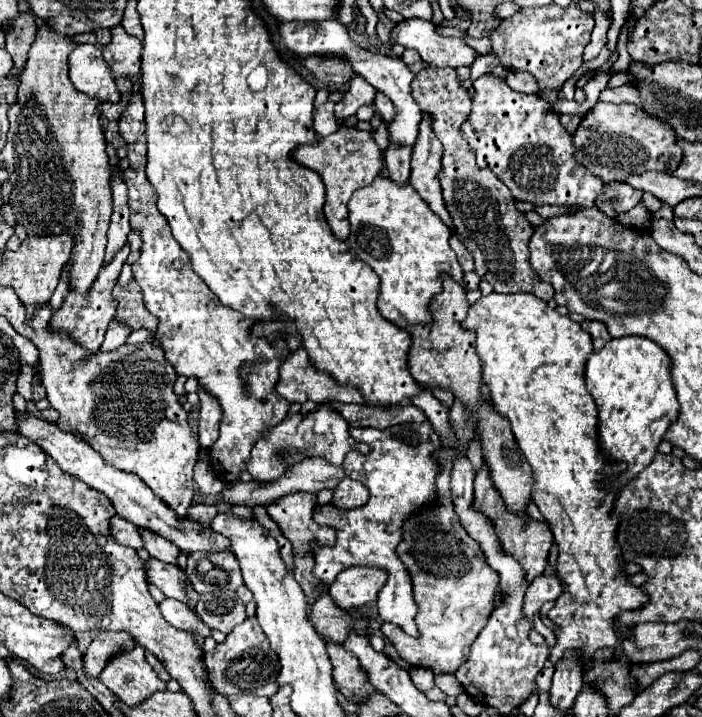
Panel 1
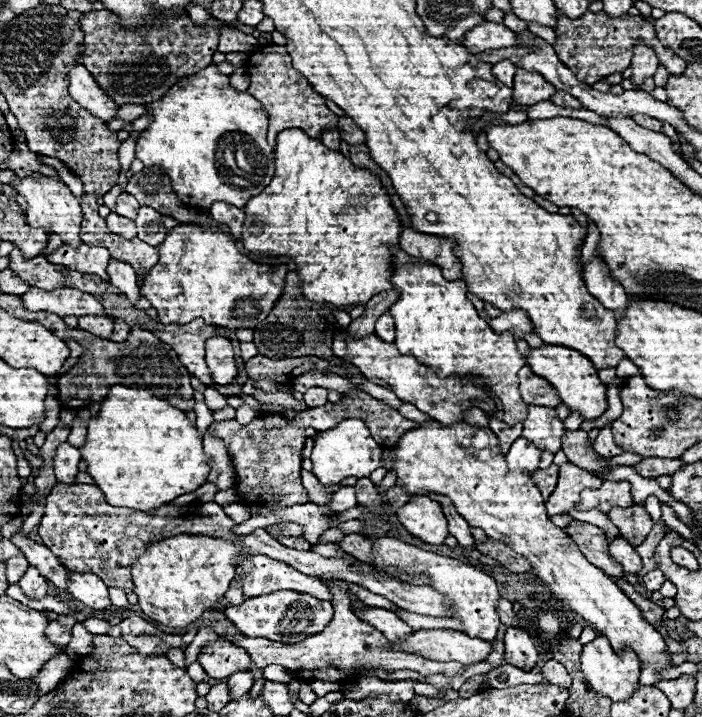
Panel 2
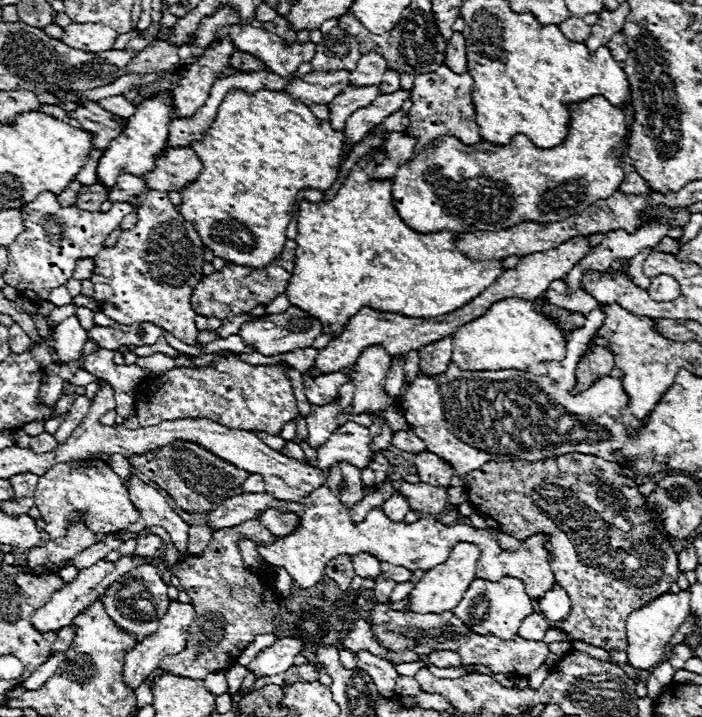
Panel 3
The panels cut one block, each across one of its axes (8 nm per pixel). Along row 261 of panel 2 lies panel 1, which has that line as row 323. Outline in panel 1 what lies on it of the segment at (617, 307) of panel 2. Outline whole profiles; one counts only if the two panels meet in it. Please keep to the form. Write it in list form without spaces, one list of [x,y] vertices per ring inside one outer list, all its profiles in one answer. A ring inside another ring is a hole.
[[[586,320],[582,322],[582,328],[588,330],[588,334],[592,336],[592,342],[594,342],[594,350],[600,350],[608,340],[610,340],[610,334],[606,330],[606,326],[602,322],[592,322],[592,320]]]

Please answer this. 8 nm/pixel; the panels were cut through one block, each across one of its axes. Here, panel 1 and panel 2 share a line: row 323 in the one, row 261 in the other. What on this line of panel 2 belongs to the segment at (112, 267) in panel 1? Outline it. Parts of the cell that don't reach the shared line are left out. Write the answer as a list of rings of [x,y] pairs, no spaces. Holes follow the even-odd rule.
[[[66,244],[62,248],[58,248],[52,254],[44,254],[52,264],[62,264],[66,268],[72,268],[76,272],[92,272],[96,276],[100,276],[102,280],[108,280],[106,268],[110,262],[110,252],[106,248],[100,246],[86,246],[82,244],[78,250],[68,248]]]

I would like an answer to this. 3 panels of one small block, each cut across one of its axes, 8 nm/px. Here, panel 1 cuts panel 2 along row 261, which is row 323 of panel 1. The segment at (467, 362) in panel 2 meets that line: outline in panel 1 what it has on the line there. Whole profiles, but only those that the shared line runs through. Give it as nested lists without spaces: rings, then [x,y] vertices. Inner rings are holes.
[[[378,176],[370,186],[358,188],[348,204],[348,246],[380,278],[378,312],[396,326],[422,324],[430,320],[428,302],[440,292],[440,274],[446,272],[464,286],[464,274],[448,244],[448,226],[416,196],[412,184],[396,184]]]

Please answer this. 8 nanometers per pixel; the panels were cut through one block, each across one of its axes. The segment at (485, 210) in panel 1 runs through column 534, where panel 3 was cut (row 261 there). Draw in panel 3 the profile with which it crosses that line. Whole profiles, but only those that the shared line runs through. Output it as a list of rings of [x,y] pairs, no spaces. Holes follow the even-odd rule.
[[[292,216],[290,224],[288,224],[286,246],[284,246],[280,258],[276,258],[274,262],[270,262],[268,266],[264,266],[260,270],[250,270],[250,268],[236,266],[236,264],[228,262],[222,272],[214,272],[210,276],[204,276],[192,292],[192,310],[200,316],[206,316],[206,318],[224,320],[226,316],[252,312],[252,308],[256,308],[258,304],[270,304],[278,294],[286,292],[288,282],[292,278],[292,272],[296,266],[296,252],[294,252],[296,242],[294,242],[294,238],[296,238],[296,216]]]

